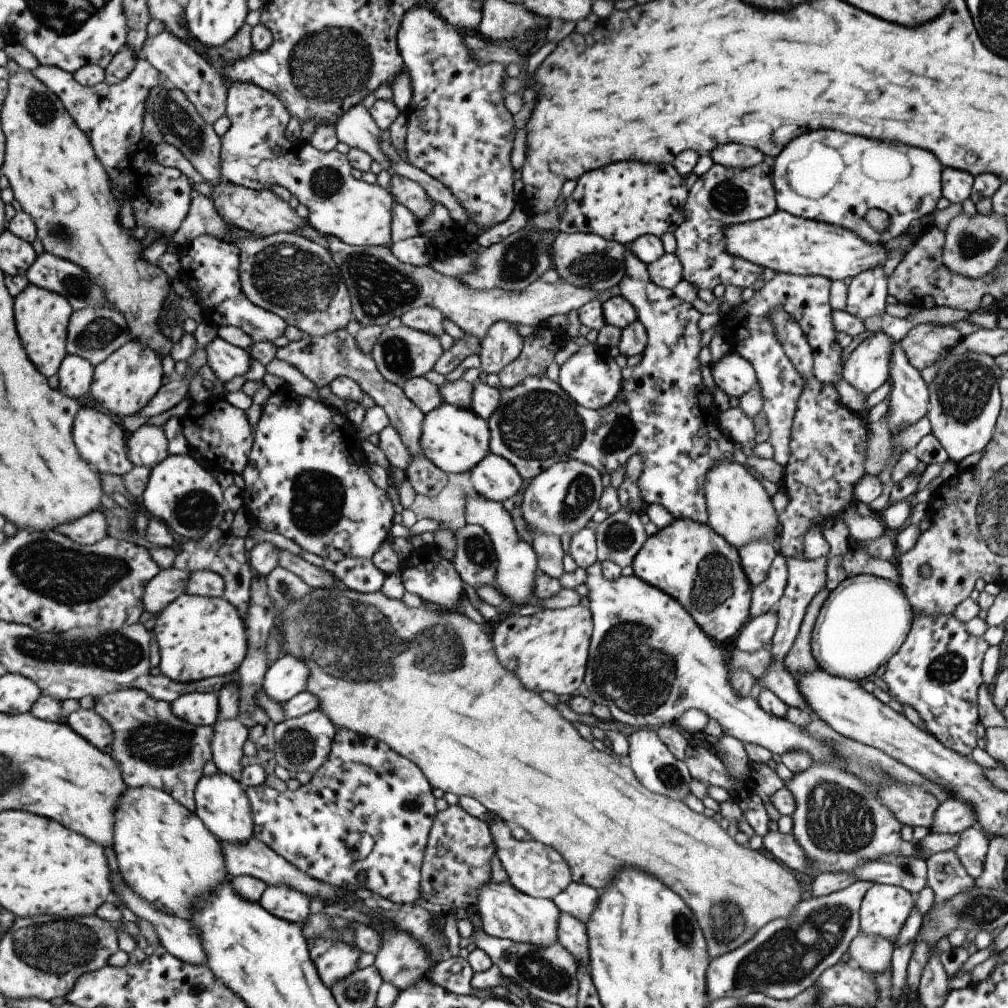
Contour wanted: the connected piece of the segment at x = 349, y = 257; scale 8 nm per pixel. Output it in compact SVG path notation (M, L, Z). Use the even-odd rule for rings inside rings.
M319 235L324 237L328 244L329 255L349 294L352 317L361 326L387 326L393 317L399 317L420 307L431 307L441 310L446 319L457 325L461 331L475 336L480 343L486 331L496 321L537 327L553 315L567 315L571 310L577 311L583 304L592 300L603 303L613 297L610 289L585 290L565 284L559 278L551 284L541 279L535 280L521 292L504 292L497 288L473 290L461 284L460 278L443 276L429 265L417 267L401 263L385 245L357 247L344 244L335 236Z

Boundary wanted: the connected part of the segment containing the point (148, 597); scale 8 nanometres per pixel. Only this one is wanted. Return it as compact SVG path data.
M161 568L159 574L145 586L143 596L144 612L157 615L168 607L169 602L184 594L188 585L189 571L175 568Z

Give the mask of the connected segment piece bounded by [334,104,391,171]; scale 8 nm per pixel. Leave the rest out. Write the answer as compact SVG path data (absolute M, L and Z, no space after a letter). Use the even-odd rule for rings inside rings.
M363 104L347 108L347 112L343 112L341 118L337 118L334 130L338 142L363 150L373 162L381 166L381 170L391 171L391 162L385 158L379 146L381 130L377 128Z

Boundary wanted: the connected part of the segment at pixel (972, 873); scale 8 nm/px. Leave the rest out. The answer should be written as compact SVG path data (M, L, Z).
M969 826L959 834L952 850L970 878L977 878L981 874L988 844L987 836L984 836L978 826Z

